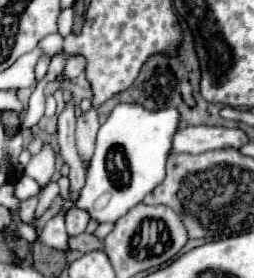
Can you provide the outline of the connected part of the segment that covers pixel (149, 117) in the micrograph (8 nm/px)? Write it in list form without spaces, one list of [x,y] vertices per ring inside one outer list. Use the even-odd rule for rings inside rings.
[[[117,104],[113,108],[113,112],[109,114],[107,122],[97,132],[95,154],[93,154],[93,158],[89,162],[87,180],[85,180],[83,190],[79,192],[77,208],[85,210],[91,216],[91,220],[97,220],[101,224],[101,222],[117,222],[133,206],[137,206],[165,178],[165,160],[167,160],[169,150],[171,150],[171,138],[173,138],[175,130],[177,130],[177,122],[179,122],[179,114],[177,114],[175,108],[147,110],[147,108],[139,106],[139,104]],[[113,156],[119,156],[123,160],[123,172],[115,166]],[[113,174],[119,174],[119,184],[115,180],[111,180]]]

